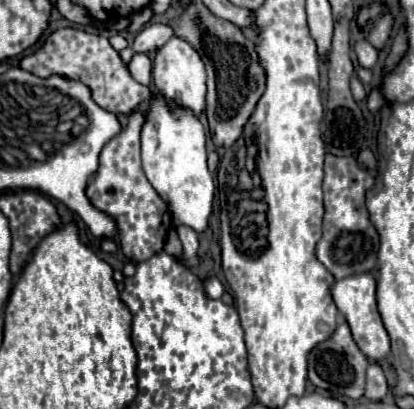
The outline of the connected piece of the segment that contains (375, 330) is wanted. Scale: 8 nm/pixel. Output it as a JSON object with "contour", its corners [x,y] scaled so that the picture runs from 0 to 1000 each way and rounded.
{"contour":[[[853,670],[829,685],[814,685],[800,719],[804,719],[804,733],[809,733],[819,763],[833,773],[833,782],[843,782],[843,802],[848,802],[848,817],[853,817],[867,856],[877,856],[877,866],[906,885],[930,875],[940,866],[940,822],[935,822],[935,807],[930,807],[925,787],[915,782],[915,763],[911,763],[906,675],[901,670]]]}

